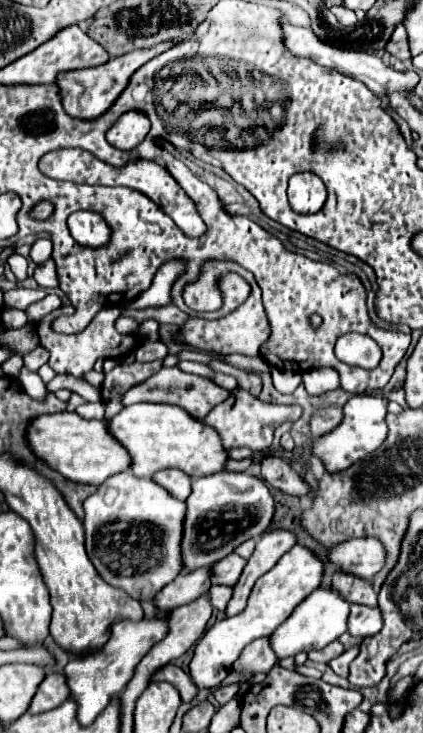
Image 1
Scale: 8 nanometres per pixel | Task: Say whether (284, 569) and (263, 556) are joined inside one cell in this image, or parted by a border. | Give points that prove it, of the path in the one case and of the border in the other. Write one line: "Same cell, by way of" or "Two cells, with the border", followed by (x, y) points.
Two cells, with the border (227, 617), (236, 616), (245, 609), (255, 582), (263, 574), (269, 572), (296, 545)

